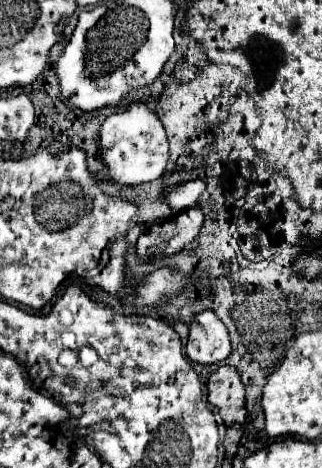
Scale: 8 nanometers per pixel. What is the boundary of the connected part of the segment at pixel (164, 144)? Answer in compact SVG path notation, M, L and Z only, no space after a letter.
M129 102L127 108L119 114L111 114L99 136L99 156L109 168L113 182L121 184L143 184L161 178L169 160L169 140L165 128L157 114L147 108L145 102Z

